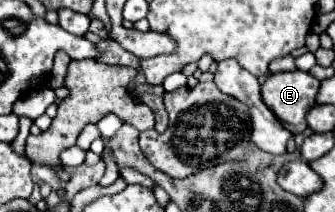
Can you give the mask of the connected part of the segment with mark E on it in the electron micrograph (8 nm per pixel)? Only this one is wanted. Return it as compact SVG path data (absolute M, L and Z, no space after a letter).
M301 70L269 74L261 86L261 98L289 132L299 134L307 128L305 116L315 106L319 84L317 78Z

